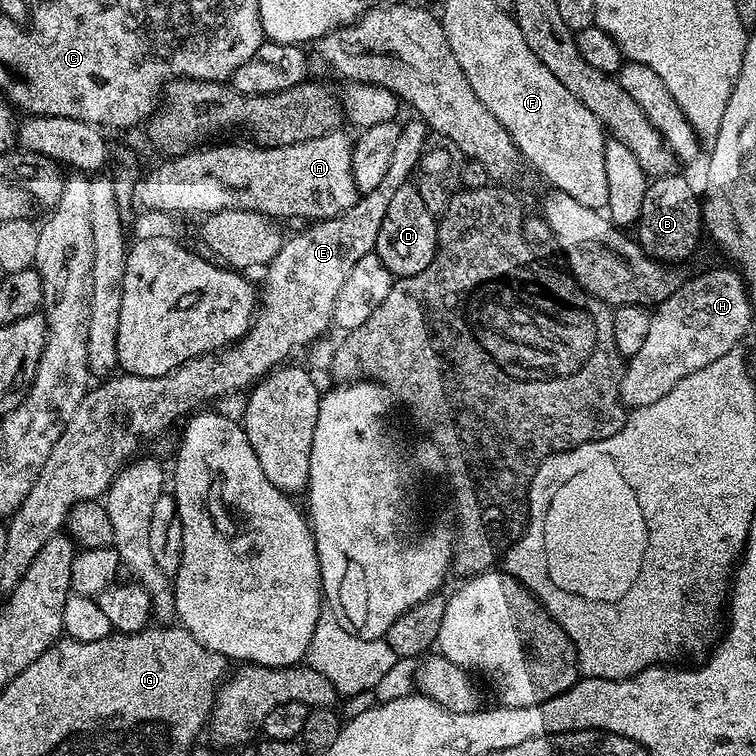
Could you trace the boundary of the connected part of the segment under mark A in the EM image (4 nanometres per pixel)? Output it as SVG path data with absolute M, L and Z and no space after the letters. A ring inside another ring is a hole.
M337 130L330 134L322 134L322 138L310 138L301 144L287 144L281 148L270 148L267 146L251 146L247 148L244 144L226 144L218 148L203 147L201 150L185 152L184 155L175 158L165 159L165 164L160 164L157 168L152 168L148 173L141 175L136 181L136 204L144 207L148 212L200 212L207 214L210 212L221 212L222 210L250 210L251 212L261 212L263 216L281 218L280 216L293 216L296 220L306 220L304 222L324 221L333 216L340 216L350 210L358 199L354 174L352 173L352 145L353 137L347 136L344 130Z

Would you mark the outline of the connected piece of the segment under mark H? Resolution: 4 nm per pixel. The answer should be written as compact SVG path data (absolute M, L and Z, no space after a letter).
M735 267L708 268L683 281L661 304L655 305L650 331L638 354L634 354L624 370L620 383L620 400L625 409L650 406L662 394L670 394L686 374L710 366L722 354L733 351L752 324L754 306L748 300L748 289Z

